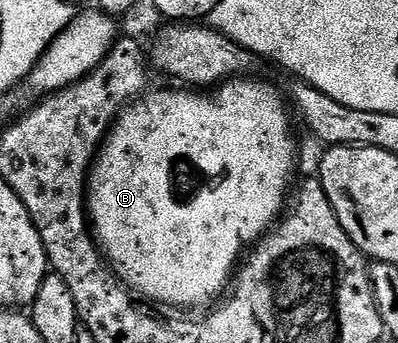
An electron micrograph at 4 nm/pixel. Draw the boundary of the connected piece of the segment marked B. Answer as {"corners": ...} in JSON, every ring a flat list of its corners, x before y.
{"corners":[[256,77,229,79,219,84,211,94,197,93,192,89,156,92,153,90,125,107,109,127,92,169,88,173,86,210,95,246,101,256,106,257,110,270,132,292,133,296,152,305,165,303,168,307,205,306,204,308,207,308,209,304,219,300,225,294,245,252,269,234,274,224,281,218,286,207,286,200,290,195,290,188,293,186,292,174,296,171,296,139,292,136,293,120,290,118,285,96,283,99,270,84,259,83,260,81]]}

